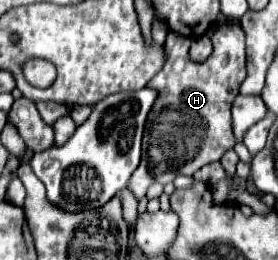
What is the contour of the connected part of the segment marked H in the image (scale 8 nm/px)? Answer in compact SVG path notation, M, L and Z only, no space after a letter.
M219 24L217 32L213 34L213 54L201 62L191 62L191 68L177 68L177 32L167 34L165 50L169 54L163 70L149 80L149 88L157 90L157 100L147 116L145 132L143 132L143 158L139 168L129 180L129 190L135 194L137 200L141 200L149 188L149 184L169 184L175 180L177 174L193 176L199 168L205 164L211 164L219 160L227 150L233 148L235 136L233 136L233 124L231 124L231 104L235 96L239 94L239 86L245 80L245 34L241 26L237 24Z

